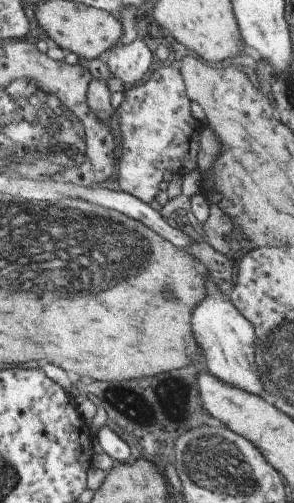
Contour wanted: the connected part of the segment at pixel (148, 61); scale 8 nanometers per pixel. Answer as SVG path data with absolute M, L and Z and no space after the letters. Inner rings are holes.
M136 39L130 44L119 44L110 51L108 59L111 71L120 77L126 89L134 87L147 77L155 61L155 51L145 39Z

